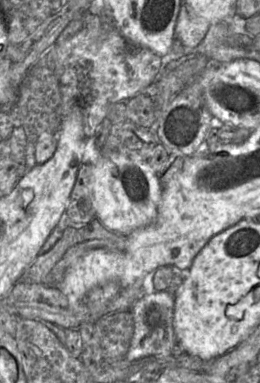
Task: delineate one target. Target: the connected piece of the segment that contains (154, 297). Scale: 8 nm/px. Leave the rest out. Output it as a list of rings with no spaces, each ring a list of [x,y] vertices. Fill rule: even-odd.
[[[170,291],[145,293],[131,308],[134,322],[134,332],[125,359],[131,362],[144,357],[165,358],[171,356],[177,344],[173,319],[174,295]]]

